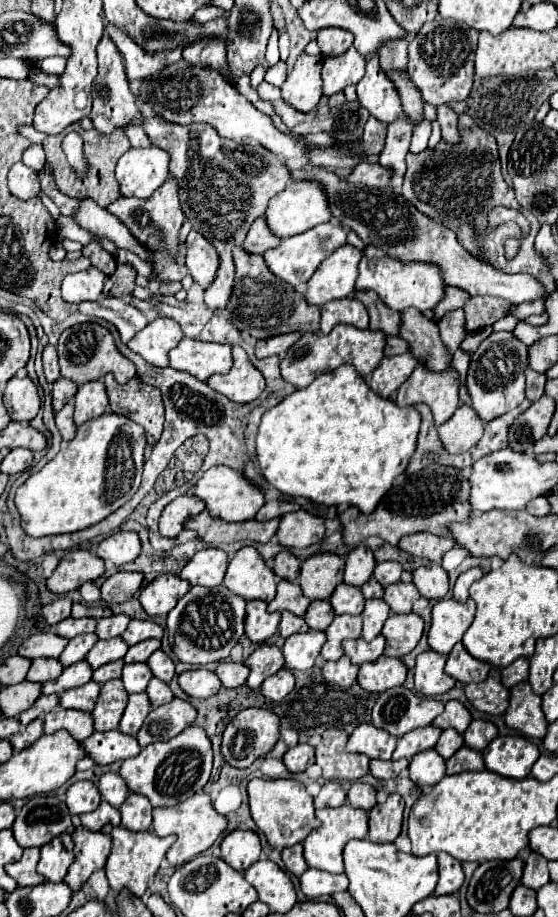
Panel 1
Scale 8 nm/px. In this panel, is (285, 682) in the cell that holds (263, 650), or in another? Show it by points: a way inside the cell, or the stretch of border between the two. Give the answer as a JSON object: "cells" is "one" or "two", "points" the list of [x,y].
{"cells":"two","points":[[259,690],[266,677],[269,677],[274,673],[278,673],[280,669],[285,668]]}

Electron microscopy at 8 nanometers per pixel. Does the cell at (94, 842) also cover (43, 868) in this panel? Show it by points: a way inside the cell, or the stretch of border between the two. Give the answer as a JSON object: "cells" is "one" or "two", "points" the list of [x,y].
{"cells":"two","points":[[63,882],[64,877],[66,876],[68,869],[70,868],[70,865],[72,865],[72,863],[75,861],[75,843],[72,835],[75,829]]}

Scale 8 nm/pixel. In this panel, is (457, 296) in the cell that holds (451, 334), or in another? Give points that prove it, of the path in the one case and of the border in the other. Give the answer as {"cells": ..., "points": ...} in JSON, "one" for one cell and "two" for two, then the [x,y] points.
{"cells":"two","points":[[437,323],[440,321],[440,319],[442,319],[442,317],[444,317],[446,313],[448,313],[448,311],[457,308],[463,308]]}

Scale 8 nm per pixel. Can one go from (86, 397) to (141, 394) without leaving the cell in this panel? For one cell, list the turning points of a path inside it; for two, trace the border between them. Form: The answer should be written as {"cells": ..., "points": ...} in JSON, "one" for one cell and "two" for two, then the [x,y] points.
{"cells":"two","points":[[103,380],[106,388],[106,393],[109,399],[108,411]]}

